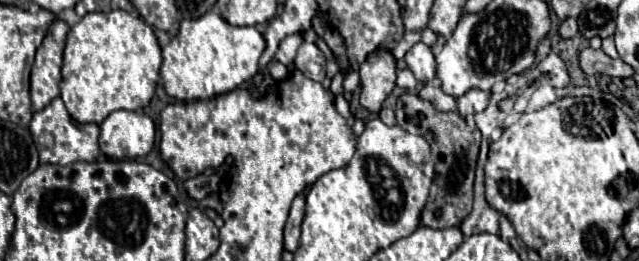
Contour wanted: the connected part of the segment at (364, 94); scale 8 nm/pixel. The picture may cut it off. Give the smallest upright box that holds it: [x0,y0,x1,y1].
[359,49,395,113]

